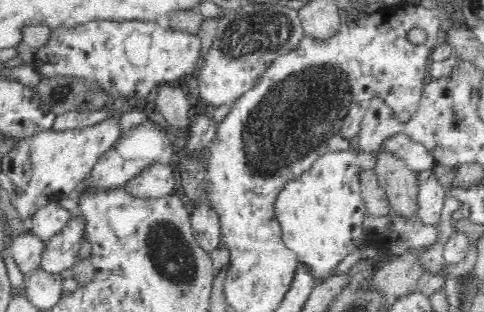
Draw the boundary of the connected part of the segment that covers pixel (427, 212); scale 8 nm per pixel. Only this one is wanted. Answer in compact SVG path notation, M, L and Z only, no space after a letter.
M434 174L420 181L418 192L420 210L416 217L426 224L437 224L440 221L445 196L446 191Z

